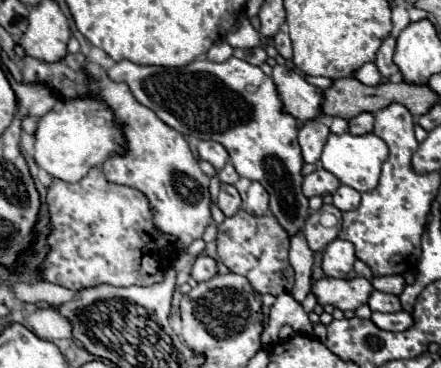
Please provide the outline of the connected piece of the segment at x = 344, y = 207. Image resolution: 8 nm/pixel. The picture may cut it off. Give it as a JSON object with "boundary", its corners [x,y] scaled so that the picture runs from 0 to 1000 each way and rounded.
{"boundary":[[[771,503],[757,524],[757,557],[771,568],[771,573],[798,573],[807,568],[816,552],[816,524],[789,503]]]}

